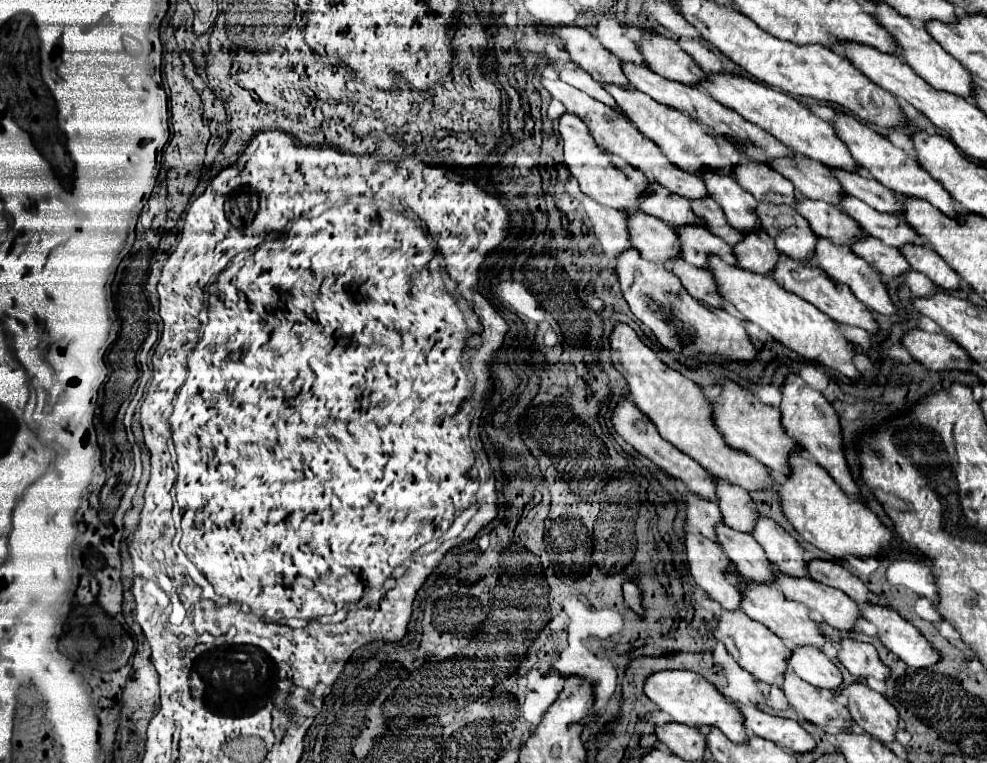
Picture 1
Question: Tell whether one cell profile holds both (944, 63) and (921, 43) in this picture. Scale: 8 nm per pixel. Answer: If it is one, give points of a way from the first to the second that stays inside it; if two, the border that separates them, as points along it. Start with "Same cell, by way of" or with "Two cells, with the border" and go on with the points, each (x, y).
Same cell, by way of (936, 48)

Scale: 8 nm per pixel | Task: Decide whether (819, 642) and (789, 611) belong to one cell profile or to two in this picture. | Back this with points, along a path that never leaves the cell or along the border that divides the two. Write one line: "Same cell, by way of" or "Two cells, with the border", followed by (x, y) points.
Same cell, by way of (804, 627)

